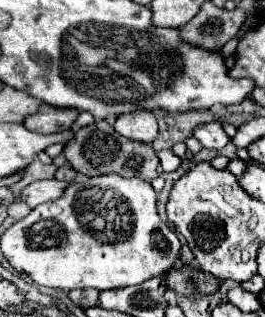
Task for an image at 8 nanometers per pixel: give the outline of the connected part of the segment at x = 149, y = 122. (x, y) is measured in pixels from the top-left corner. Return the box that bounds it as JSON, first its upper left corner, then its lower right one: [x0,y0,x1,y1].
[115,112,157,144]

